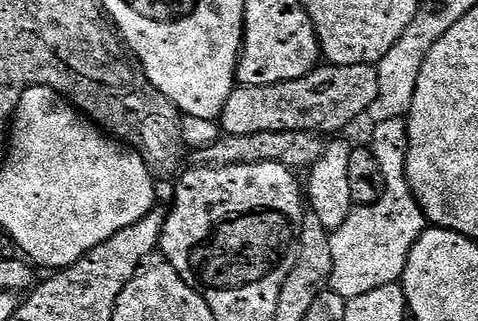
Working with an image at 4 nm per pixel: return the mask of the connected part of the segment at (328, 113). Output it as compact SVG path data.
M373 64L338 65L337 67L320 65L317 66L316 70L309 73L309 75L303 75L294 81L282 81L281 83L275 83L274 85L250 85L249 87L237 85L233 87L230 97L222 109L218 122L220 124L221 132L223 132L224 135L241 135L242 133L294 133L295 131L301 131L302 133L314 133L321 137L332 137L337 133L343 132L340 130L342 130L343 127L350 126L359 115L363 116L370 109L370 105L374 105L374 97L378 97L378 73Z

